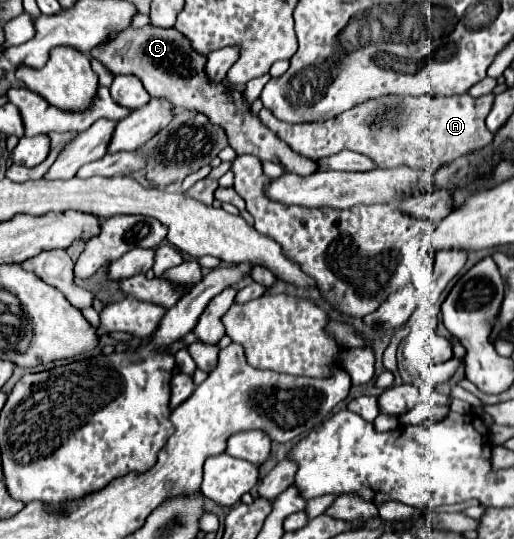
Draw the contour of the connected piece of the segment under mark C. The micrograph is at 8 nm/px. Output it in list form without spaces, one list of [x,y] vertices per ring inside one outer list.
[[[127,28],[113,42],[101,48],[93,48],[91,56],[101,60],[101,64],[113,74],[135,74],[137,78],[141,78],[143,86],[153,98],[165,98],[175,108],[205,114],[211,124],[217,124],[225,130],[229,146],[237,154],[251,154],[257,156],[261,162],[277,162],[283,166],[285,172],[301,176],[315,172],[315,162],[305,160],[305,156],[301,154],[295,154],[269,128],[265,128],[255,114],[249,112],[239,90],[227,88],[223,84],[211,84],[207,80],[203,72],[205,56],[197,56],[197,52],[193,52],[189,44],[185,44],[185,40],[181,40],[181,36],[173,32],[173,28]]]

